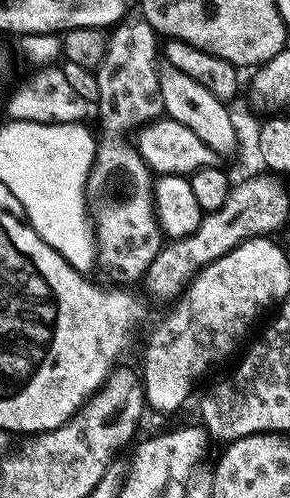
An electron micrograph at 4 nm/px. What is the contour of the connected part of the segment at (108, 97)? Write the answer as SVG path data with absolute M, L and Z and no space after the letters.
M135 18L121 21L111 28L108 35L108 52L104 54L100 66L95 70L100 127L108 135L120 135L123 131L135 132L145 123L151 123L164 115L160 92L158 43L156 47L158 36L145 19Z

